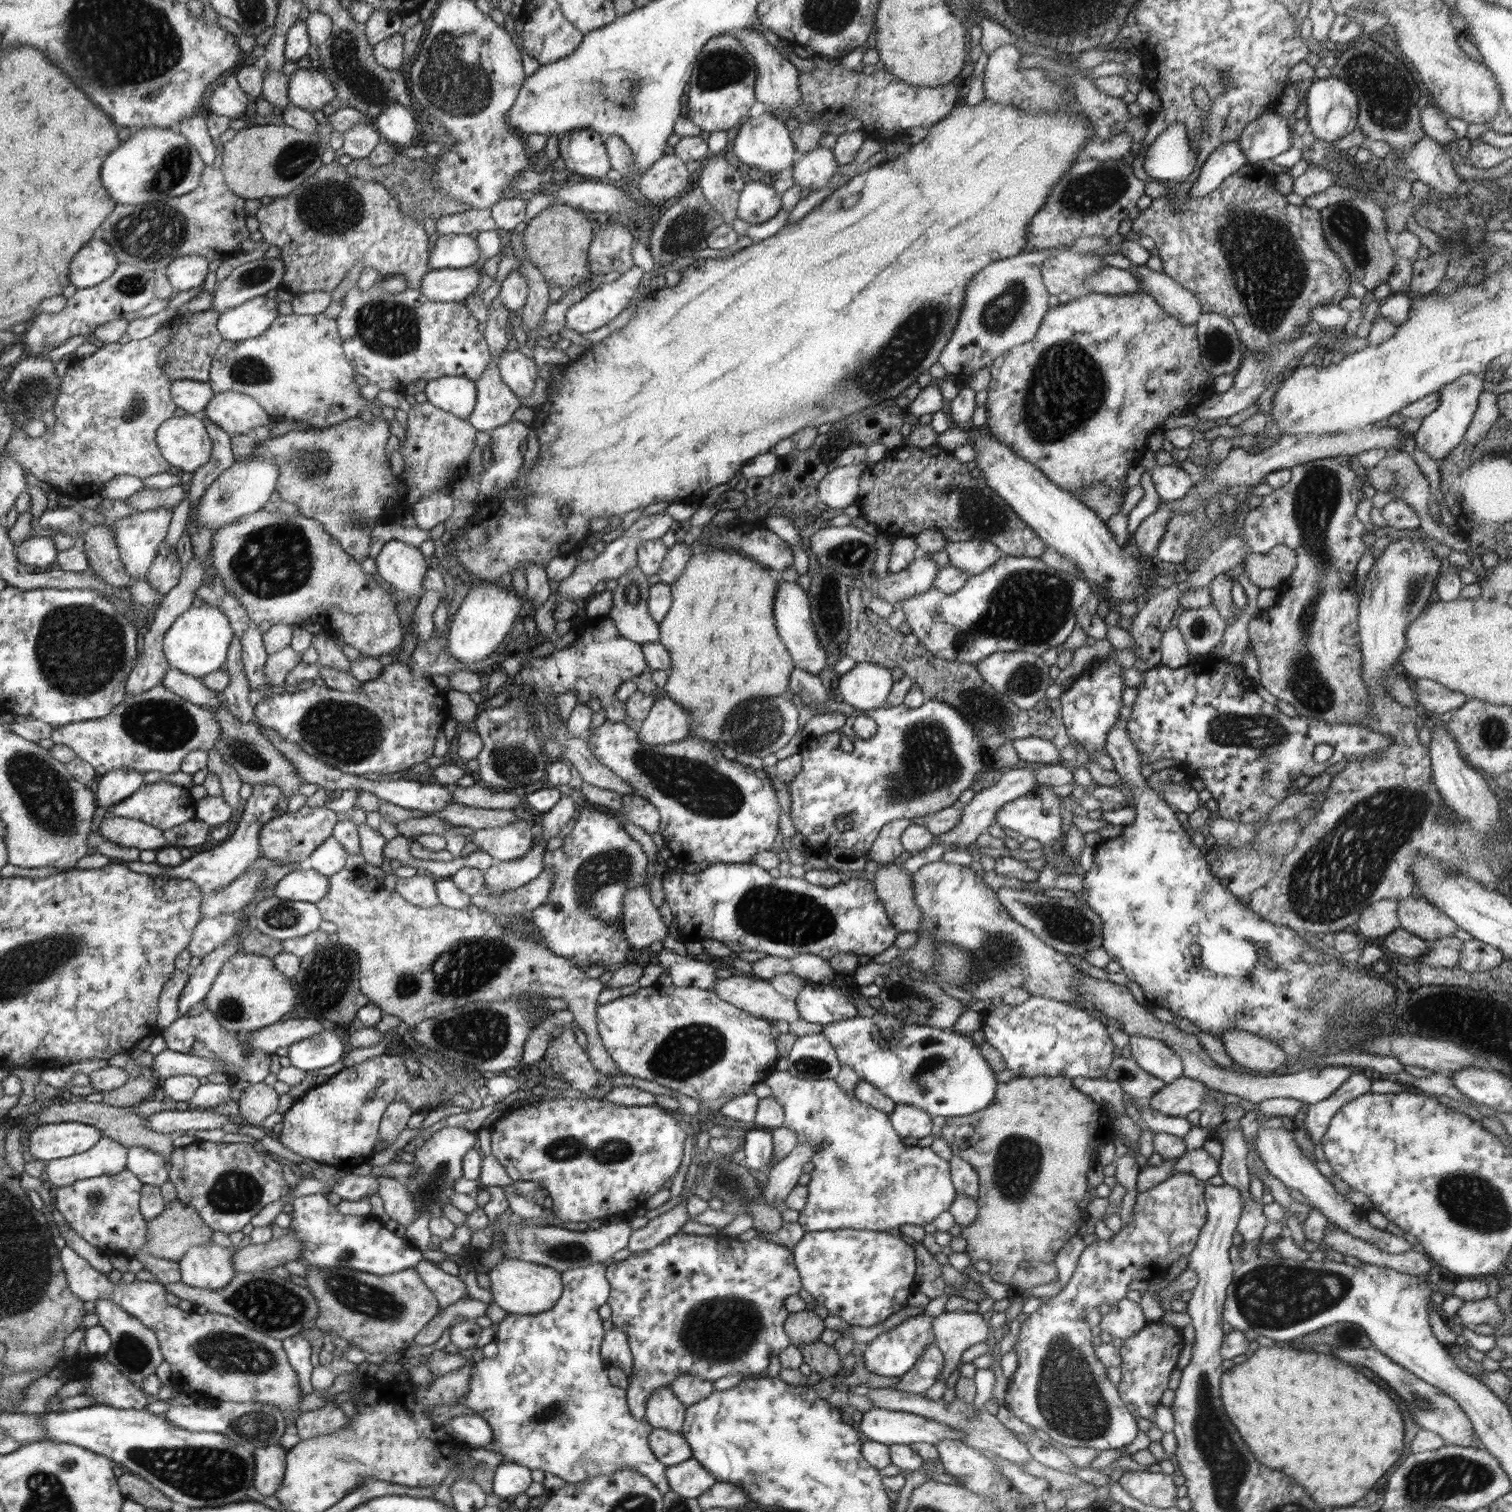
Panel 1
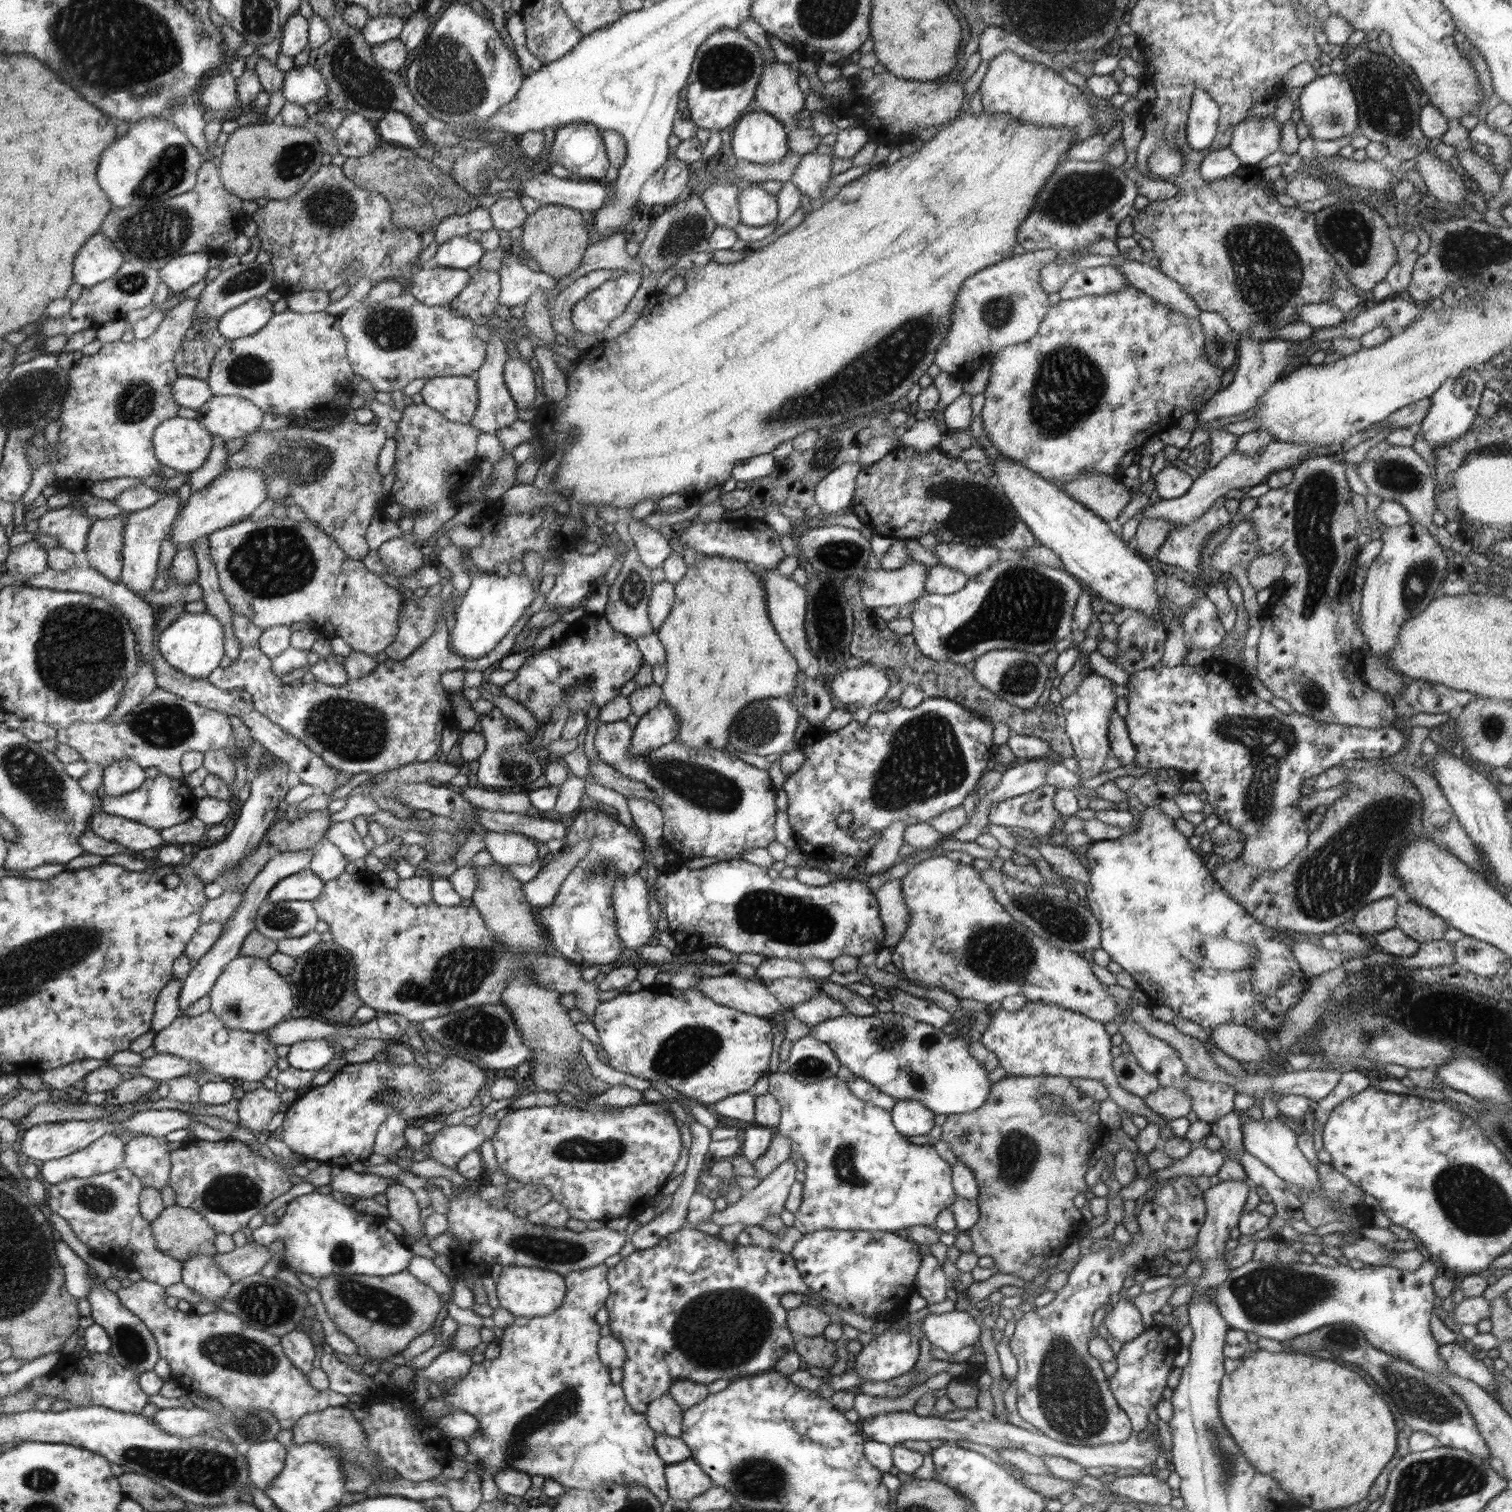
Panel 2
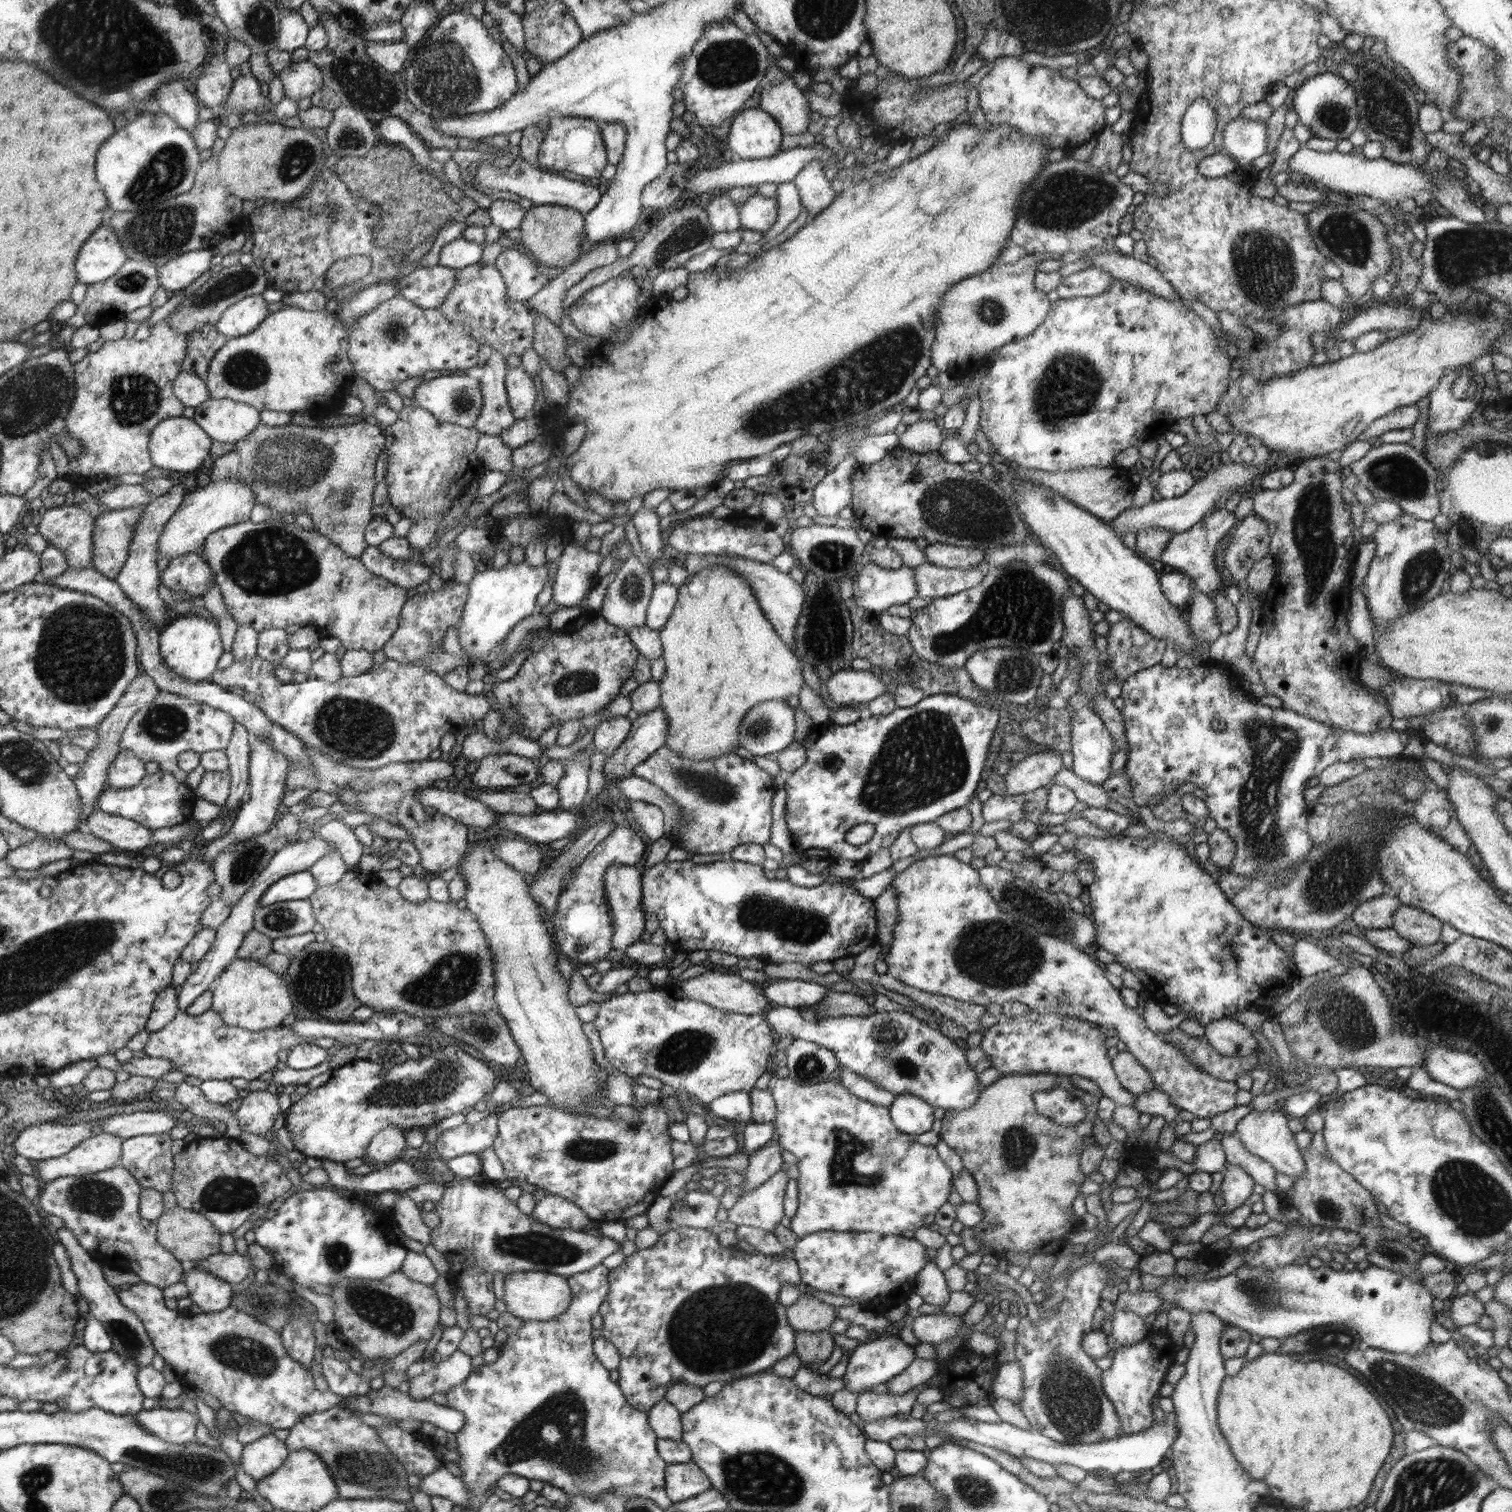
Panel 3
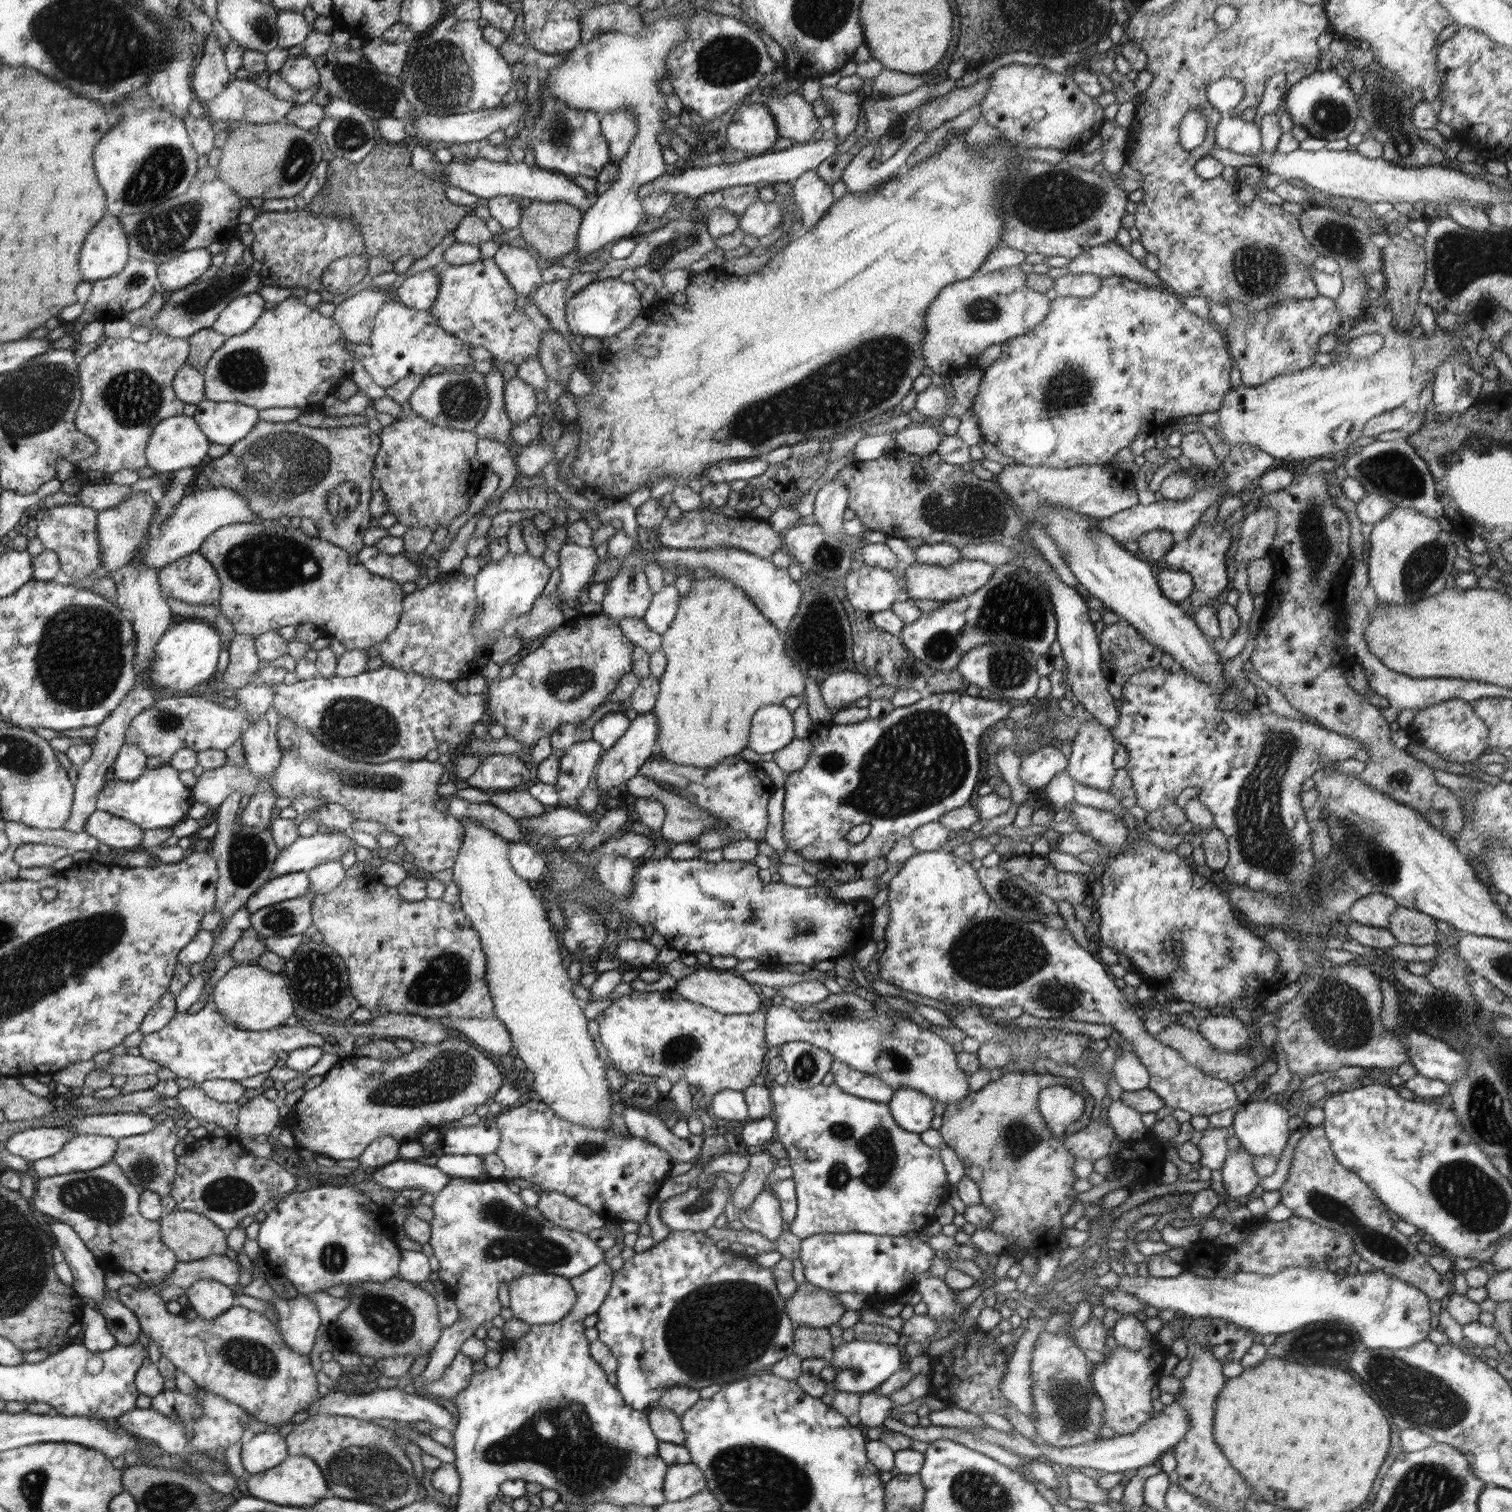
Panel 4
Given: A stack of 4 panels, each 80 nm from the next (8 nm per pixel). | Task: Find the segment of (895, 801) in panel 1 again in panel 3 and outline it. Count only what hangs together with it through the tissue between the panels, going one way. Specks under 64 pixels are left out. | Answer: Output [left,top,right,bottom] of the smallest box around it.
[784,694,1000,861]

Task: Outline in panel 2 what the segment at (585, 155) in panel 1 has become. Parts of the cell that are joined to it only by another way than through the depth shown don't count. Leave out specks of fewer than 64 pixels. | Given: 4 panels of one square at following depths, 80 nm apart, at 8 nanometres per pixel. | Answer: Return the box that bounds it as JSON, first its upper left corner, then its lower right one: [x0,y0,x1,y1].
[545,122,610,181]

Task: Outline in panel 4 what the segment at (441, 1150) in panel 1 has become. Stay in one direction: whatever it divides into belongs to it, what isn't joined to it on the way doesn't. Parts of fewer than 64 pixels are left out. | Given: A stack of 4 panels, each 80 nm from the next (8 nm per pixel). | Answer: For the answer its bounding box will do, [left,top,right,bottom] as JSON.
[440,1115,502,1157]

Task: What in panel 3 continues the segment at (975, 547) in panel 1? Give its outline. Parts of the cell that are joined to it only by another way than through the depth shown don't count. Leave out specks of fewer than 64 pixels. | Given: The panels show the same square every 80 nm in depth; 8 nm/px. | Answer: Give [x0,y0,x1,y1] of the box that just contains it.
[923,544,985,569]

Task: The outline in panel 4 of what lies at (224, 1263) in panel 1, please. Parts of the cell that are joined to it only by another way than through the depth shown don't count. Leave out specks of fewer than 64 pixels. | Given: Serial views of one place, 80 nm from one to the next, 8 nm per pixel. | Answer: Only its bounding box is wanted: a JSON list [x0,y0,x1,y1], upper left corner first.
[186,1280,236,1318]

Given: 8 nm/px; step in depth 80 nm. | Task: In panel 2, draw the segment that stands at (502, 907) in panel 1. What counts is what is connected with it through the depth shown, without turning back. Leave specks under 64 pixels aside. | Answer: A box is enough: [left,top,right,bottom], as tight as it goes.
[523,839,589,909]

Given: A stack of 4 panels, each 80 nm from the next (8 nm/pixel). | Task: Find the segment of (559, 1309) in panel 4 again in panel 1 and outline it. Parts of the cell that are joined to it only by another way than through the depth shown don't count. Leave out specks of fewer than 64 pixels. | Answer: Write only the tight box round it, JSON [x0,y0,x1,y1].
[486,1258,563,1315]

